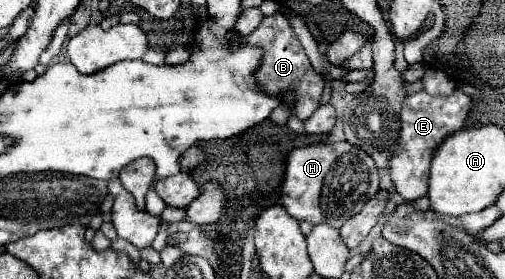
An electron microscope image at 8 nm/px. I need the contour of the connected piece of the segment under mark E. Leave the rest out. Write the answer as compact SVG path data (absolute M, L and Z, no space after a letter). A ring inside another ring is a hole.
M458 90L452 92L446 98L434 98L434 96L428 96L426 92L416 92L416 94L404 98L402 116L400 116L400 124L402 124L400 140L398 140L396 152L394 152L392 160L390 160L390 176L394 180L396 192L404 200L410 202L410 200L426 196L432 150L436 148L436 144L444 136L448 136L450 132L464 126L470 106L472 106L470 96L466 96L466 94L458 92Z

